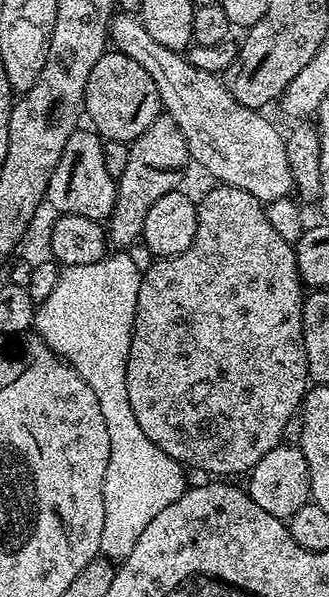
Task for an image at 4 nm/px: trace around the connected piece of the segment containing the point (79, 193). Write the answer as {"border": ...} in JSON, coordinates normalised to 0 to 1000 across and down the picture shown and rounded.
{"border":[[[258,214],[228,216],[225,224],[207,233],[207,240],[195,240],[195,253],[158,286],[158,300],[140,315],[137,335],[167,350],[167,358],[255,360],[255,367],[310,374],[347,353],[347,342],[359,332],[359,313],[353,300],[340,293],[328,293],[328,285],[316,281],[313,231],[271,214],[261,214],[264,218]]]}

